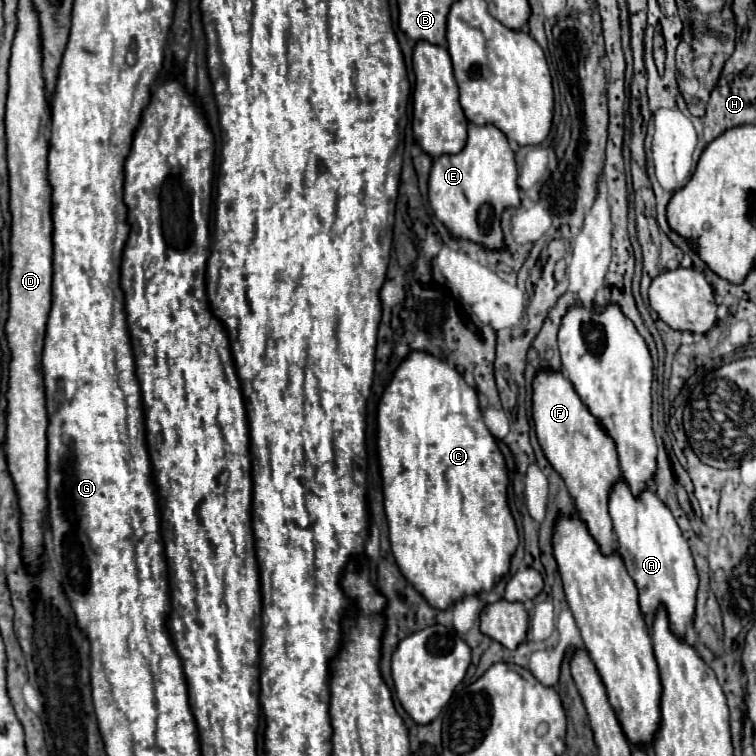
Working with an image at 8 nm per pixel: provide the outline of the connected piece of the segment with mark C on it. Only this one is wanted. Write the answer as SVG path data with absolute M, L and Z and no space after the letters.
M413 351L395 371L393 379L389 381L389 385L385 387L385 393L381 397L379 403L379 411L377 411L377 449L379 449L379 463L381 463L381 477L383 477L383 495L385 495L385 513L387 513L387 523L389 523L389 541L391 541L391 549L395 555L395 561L403 573L403 577L427 599L427 603L431 603L431 607L435 609L447 609L451 607L455 601L467 597L467 595L479 595L483 591L491 591L495 587L497 581L501 581L501 577L509 571L509 563L511 563L511 555L517 549L519 543L519 535L517 535L517 527L515 527L515 519L511 515L509 503L507 503L507 469L505 469L505 459L503 453L499 451L495 437L491 435L491 431L485 425L483 413L479 409L479 401L477 401L477 391L473 387L469 387L463 377L457 373L455 367L447 365L447 361L441 361L429 353L423 351Z

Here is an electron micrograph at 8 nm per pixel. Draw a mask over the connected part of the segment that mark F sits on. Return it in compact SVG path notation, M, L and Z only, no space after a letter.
M539 375L539 379L535 379L533 421L545 457L563 477L575 501L577 517L585 523L601 553L611 555L615 551L615 541L607 505L613 485L621 479L615 443L611 443L611 439L607 439L607 431L603 431L603 427L591 419L591 413L587 407L583 407L573 385L563 375Z

